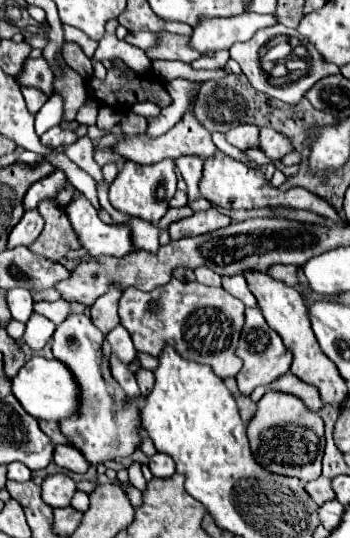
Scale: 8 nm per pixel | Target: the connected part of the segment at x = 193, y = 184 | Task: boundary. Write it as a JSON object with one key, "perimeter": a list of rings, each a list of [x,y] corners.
{"perimeter":[[[179,156],[175,160],[175,166],[179,168],[183,180],[187,182],[189,200],[195,200],[199,196],[199,180],[201,180],[201,170],[203,170],[203,160],[199,160],[197,156]]]}

